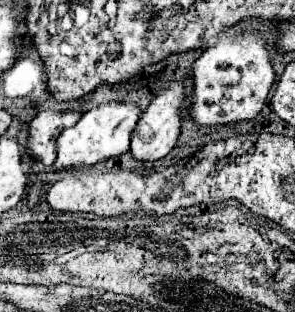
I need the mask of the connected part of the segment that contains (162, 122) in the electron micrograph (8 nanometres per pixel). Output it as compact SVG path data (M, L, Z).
M170 80L156 92L148 110L142 114L132 132L130 150L136 160L160 160L176 146L176 140L180 136L182 116L186 112L184 106L186 106L186 88L182 80Z

